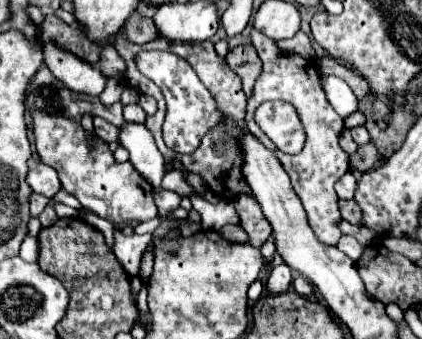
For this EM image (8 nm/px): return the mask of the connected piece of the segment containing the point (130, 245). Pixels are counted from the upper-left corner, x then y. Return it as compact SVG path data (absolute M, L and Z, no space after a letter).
M115 229L113 235L113 253L117 255L119 263L130 276L133 299L137 299L138 293L142 287L139 277L141 267L141 257L151 243L151 235L123 235L119 229Z

